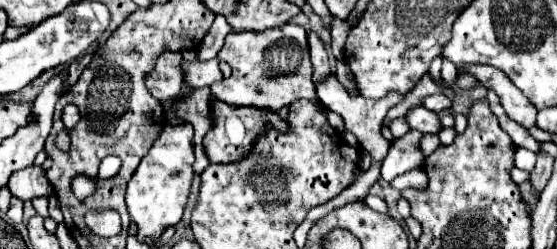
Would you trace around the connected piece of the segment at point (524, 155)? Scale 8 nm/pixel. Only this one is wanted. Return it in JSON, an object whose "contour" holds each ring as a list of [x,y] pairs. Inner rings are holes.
{"contour":[[[517,149],[517,153],[515,153],[515,165],[517,165],[519,169],[523,169],[523,171],[533,171],[535,161],[537,161],[537,157],[535,157],[533,151]]]}

